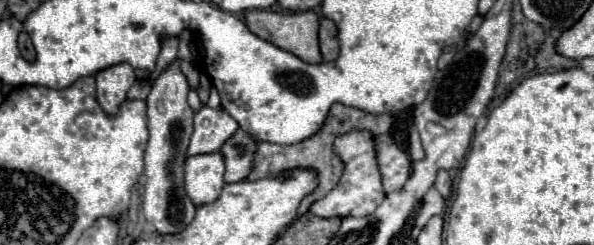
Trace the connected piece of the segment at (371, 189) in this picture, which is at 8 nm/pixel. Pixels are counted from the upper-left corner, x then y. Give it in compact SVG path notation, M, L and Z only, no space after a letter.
M350 131L336 139L334 149L342 157L346 169L344 169L338 185L326 197L314 201L310 211L318 217L346 217L346 215L364 217L364 215L370 215L386 197L386 193L382 189L378 165L376 165L374 137L368 131Z

